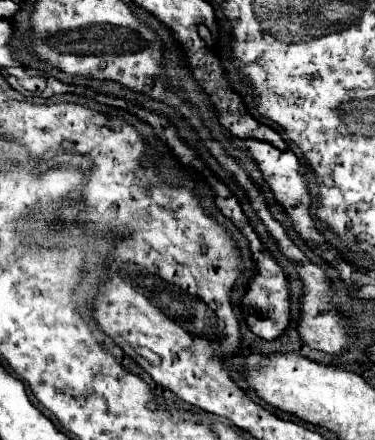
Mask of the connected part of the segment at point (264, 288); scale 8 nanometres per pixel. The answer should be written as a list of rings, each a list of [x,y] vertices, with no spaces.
[[[217,196],[217,208],[229,218],[233,220],[233,224],[247,236],[247,240],[251,242],[251,254],[257,260],[257,276],[251,280],[249,290],[243,296],[243,310],[245,310],[245,320],[249,324],[249,328],[265,338],[265,340],[275,340],[279,336],[283,336],[285,328],[289,326],[289,316],[291,316],[291,290],[289,290],[289,278],[285,276],[283,268],[279,266],[279,262],[271,256],[271,252],[265,248],[263,240],[257,236],[257,232],[251,228],[249,218],[245,216],[239,200],[235,196]]]

